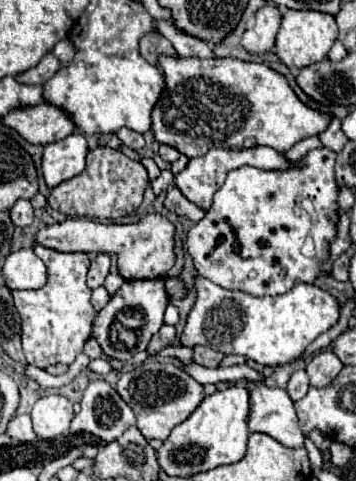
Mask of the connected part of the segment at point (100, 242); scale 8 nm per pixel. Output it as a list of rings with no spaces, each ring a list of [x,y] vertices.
[[[152,212],[134,224],[100,224],[84,218],[64,220],[60,224],[42,228],[36,236],[36,242],[60,252],[116,254],[118,272],[124,280],[154,280],[154,278],[162,278],[162,274],[168,272],[176,262],[174,236],[176,236],[174,224],[162,214]]]

